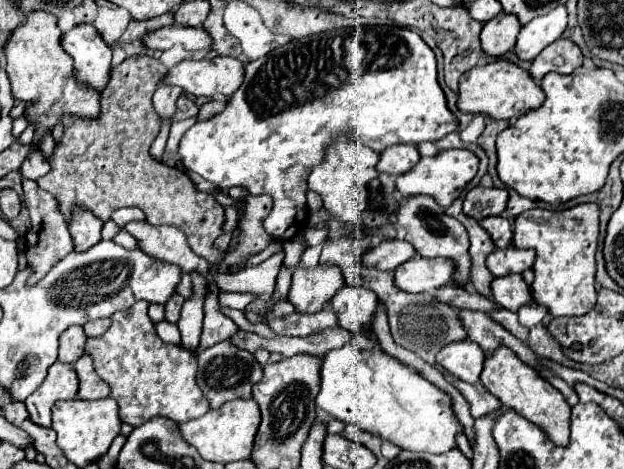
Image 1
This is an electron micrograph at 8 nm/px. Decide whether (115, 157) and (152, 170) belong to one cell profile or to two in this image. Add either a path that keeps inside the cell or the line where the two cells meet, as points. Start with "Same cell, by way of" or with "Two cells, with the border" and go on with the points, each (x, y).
Same cell, by way of (150, 174)

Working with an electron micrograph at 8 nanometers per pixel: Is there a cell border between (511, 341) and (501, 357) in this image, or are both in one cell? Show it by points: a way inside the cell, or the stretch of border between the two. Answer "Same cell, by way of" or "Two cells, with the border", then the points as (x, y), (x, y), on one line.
Two cells, with the border (486, 354), (493, 352), (497, 347), (507, 346), (519, 356), (519, 359), (523, 360), (523, 363), (528, 363), (531, 367), (539, 369)

